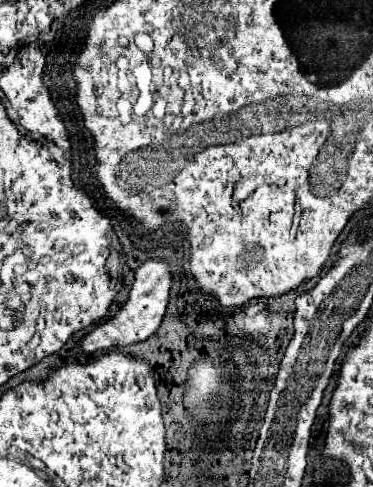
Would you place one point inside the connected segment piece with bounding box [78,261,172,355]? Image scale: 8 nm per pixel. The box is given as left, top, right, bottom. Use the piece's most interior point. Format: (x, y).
(138, 319)

